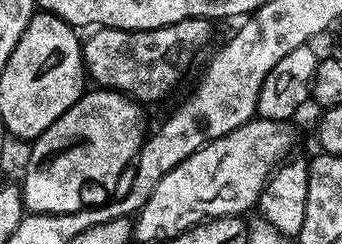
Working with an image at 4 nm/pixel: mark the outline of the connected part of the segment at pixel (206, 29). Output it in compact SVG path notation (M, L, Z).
M183 20L158 30L118 30L98 28L82 44L84 66L101 88L123 92L137 102L160 100L180 80L180 75L192 64L196 51L212 36L213 25L206 20Z

